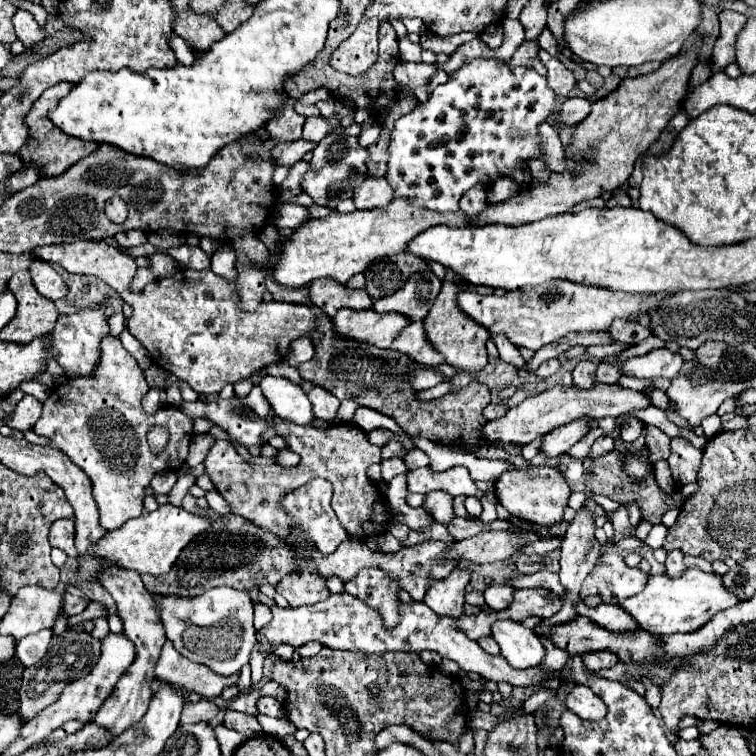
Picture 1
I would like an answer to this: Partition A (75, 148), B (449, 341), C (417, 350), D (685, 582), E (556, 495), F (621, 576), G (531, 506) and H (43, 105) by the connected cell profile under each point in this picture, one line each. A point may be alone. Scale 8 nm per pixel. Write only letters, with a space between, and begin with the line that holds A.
A H
B
C
D
E G
F

